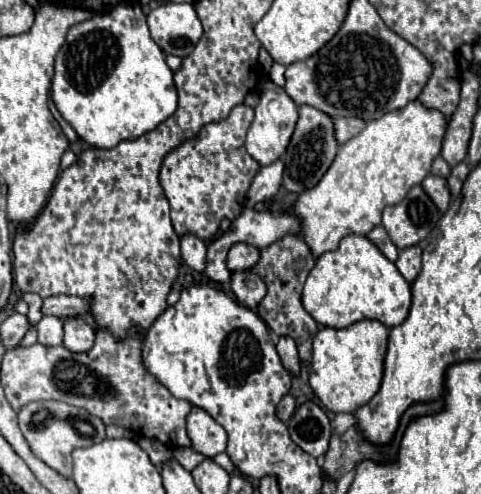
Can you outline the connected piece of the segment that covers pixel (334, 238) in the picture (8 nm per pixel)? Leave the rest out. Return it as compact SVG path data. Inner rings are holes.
M418 100L408 106L388 112L378 120L372 120L358 136L350 138L346 144L338 148L338 154L320 182L302 192L292 208L292 216L300 222L300 236L310 246L314 258L320 258L324 252L336 250L338 242L348 234L368 234L374 226L382 224L382 210L388 204L398 204L408 194L414 184L420 184L432 166L432 160L440 154L442 138L444 138L446 120L440 112L424 108Z

